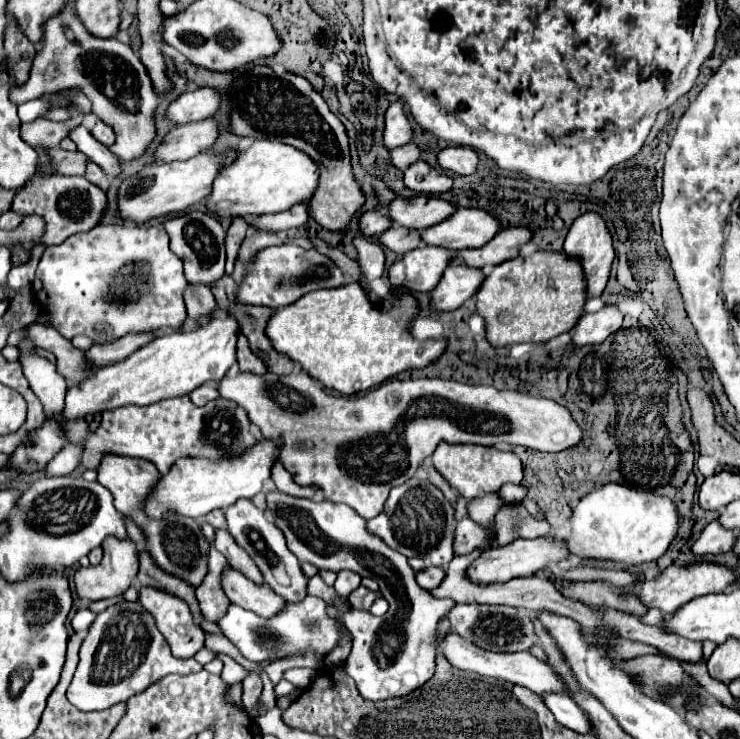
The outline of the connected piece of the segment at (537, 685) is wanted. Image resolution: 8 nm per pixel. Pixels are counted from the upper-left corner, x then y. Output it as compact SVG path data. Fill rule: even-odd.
M450 632L444 638L440 638L436 634L434 644L444 654L444 658L458 670L468 670L468 672L476 672L480 676L506 680L510 684L530 688L536 694L544 694L544 690L562 690L564 694L568 694L568 688L560 682L558 674L554 674L554 670L550 670L550 666L546 662L534 658L530 652L490 652L490 650L480 650L478 646L472 646L472 642L464 642L464 638L460 638L458 634L450 634Z

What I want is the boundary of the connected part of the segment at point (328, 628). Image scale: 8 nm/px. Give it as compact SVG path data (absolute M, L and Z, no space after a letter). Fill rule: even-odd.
M306 596L300 602L286 602L286 606L268 620L232 604L216 624L220 632L240 650L240 654L252 662L274 662L306 652L314 652L316 656L324 658L342 640L340 624L332 616L328 616L326 604L316 596Z

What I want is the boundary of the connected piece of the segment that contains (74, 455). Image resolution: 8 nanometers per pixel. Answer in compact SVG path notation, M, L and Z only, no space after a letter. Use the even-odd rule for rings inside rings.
M68 443L62 452L59 452L56 458L52 460L52 466L48 466L48 470L44 470L44 474L50 474L50 476L72 474L79 466L81 454L82 444Z

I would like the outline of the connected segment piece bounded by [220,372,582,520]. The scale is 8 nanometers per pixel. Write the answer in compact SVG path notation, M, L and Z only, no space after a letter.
M240 372L236 378L224 376L220 380L220 396L234 400L248 410L252 422L260 428L264 438L270 438L280 448L280 462L300 486L316 486L322 500L344 502L364 518L378 516L394 486L410 480L420 464L432 456L440 442L448 444L520 444L540 452L562 452L580 442L582 430L572 420L570 412L554 400L530 396L524 392L496 390L492 386L470 386L456 380L422 378L422 380L390 380L378 388L356 394L340 396L326 392L308 374L292 372L290 376L278 374L248 374Z

